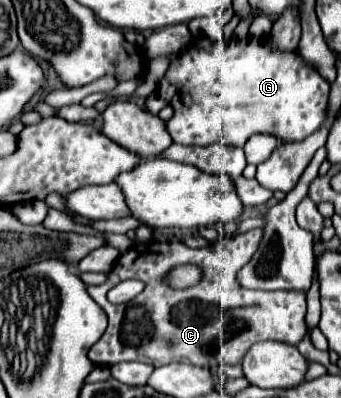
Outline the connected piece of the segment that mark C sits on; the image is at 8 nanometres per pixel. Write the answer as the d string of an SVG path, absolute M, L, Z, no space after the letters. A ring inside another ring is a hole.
M253 228L253 230L237 234L233 238L211 242L207 248L201 248L201 250L193 250L193 248L185 246L183 242L149 240L149 242L133 244L125 254L119 256L119 260L113 266L113 270L109 272L109 278L105 284L89 286L89 294L109 316L109 326L107 326L105 334L89 350L89 360L95 366L115 366L119 362L145 362L145 364L151 362L153 366L165 366L171 362L185 362L185 364L193 364L193 366L213 368L221 362L229 364L229 366L241 364L241 358L247 354L249 346L263 342L263 340L277 340L277 342L285 342L285 344L293 344L293 346L295 346L295 342L301 342L301 338L305 338L305 334L307 334L305 294L301 294L297 290L275 290L275 292L247 290L247 288L241 288L237 282L239 270L255 254L257 246L261 244L261 238L263 238L263 228ZM179 264L201 266L203 280L197 286L191 286L185 290L173 290L167 284L163 284L161 282L163 272L167 272ZM129 278L143 280L145 290L127 304L119 304L119 306L111 304L107 300L107 292L113 286L117 286L119 282L129 280Z

